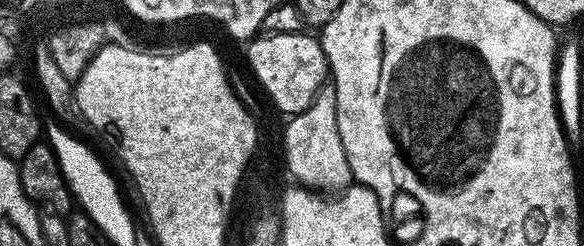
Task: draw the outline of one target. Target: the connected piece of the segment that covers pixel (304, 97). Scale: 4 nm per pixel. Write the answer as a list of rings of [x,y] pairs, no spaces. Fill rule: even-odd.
[[[259,34],[246,45],[247,60],[260,86],[281,111],[287,112],[288,117],[304,112],[329,76],[322,43],[307,35],[311,34]]]

